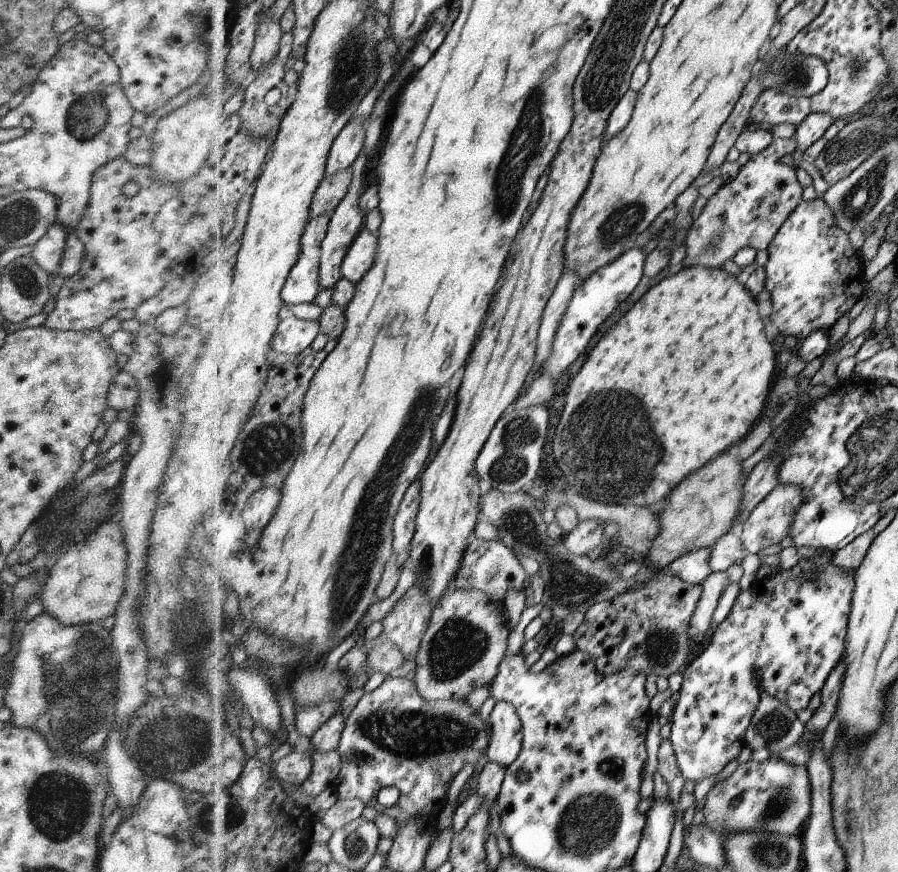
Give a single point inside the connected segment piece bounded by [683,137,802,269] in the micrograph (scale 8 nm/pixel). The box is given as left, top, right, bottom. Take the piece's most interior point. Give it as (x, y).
(748, 211)

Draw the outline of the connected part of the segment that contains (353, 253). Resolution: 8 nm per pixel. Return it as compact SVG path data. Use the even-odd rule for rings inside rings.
M364 228L359 232L359 237L356 238L343 264L343 273L352 282L358 284L376 264L378 242L378 234L374 234L370 229Z

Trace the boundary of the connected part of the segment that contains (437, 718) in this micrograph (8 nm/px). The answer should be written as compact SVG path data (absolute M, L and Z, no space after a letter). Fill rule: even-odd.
M388 677L378 690L364 694L347 720L339 746L343 767L335 787L342 799L362 799L378 812L387 812L399 821L422 818L426 814L440 816L448 804L450 784L460 774L464 764L472 762L475 766L490 745L490 735L480 714L463 699L429 701L419 691L414 679ZM391 786L400 788L401 797L398 804L387 808L380 802L379 796L383 788Z

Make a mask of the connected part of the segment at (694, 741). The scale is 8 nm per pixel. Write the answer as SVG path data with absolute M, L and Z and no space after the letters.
M822 551L819 555L809 558L801 558L798 563L790 569L780 569L779 573L770 576L764 576L762 579L755 579L747 590L741 590L737 595L734 604L724 621L718 624L715 632L712 634L712 641L708 648L696 658L694 662L686 667L683 672L683 684L678 693L675 694L674 708L671 712L669 723L671 724L671 733L669 741L677 758L677 765L685 780L694 780L700 782L703 778L708 778L712 774L718 775L721 770L731 760L736 759L744 746L744 732L748 726L756 707L760 702L760 692L764 690L766 694L776 697L780 702L785 702L796 714L802 708L808 706L808 702L816 692L821 693L827 678L838 668L843 655L846 653L847 626L851 614L853 594L855 590L855 573L851 570L843 569L832 562L832 551Z

